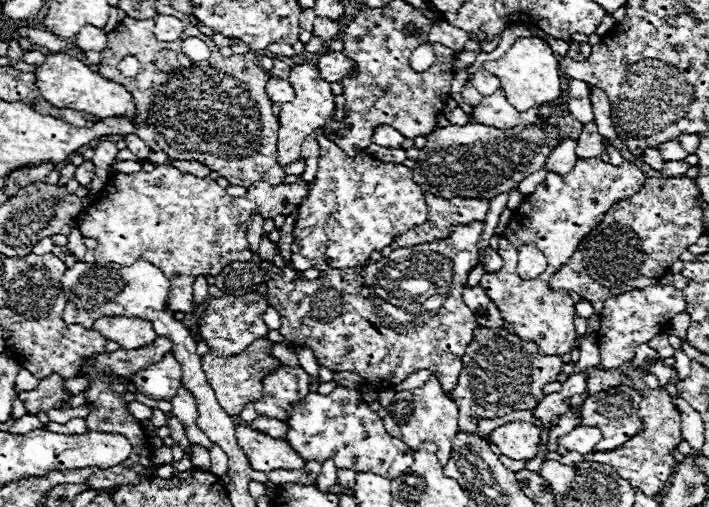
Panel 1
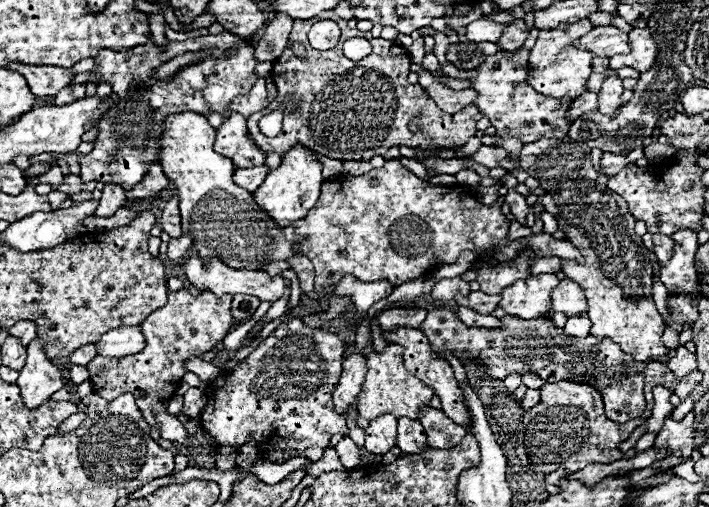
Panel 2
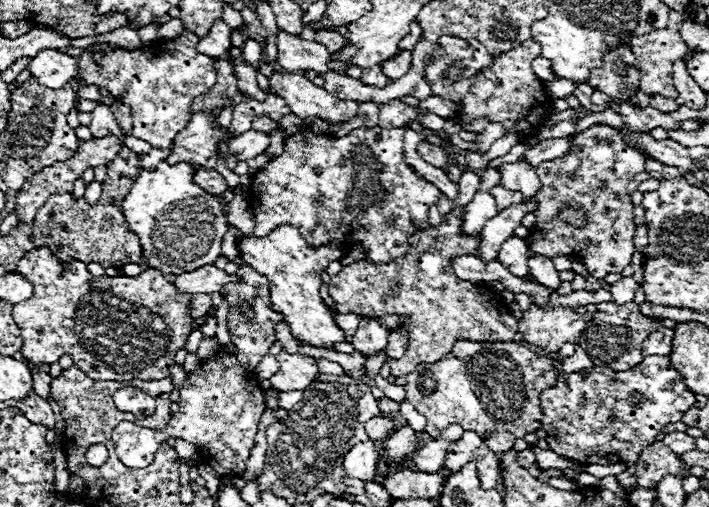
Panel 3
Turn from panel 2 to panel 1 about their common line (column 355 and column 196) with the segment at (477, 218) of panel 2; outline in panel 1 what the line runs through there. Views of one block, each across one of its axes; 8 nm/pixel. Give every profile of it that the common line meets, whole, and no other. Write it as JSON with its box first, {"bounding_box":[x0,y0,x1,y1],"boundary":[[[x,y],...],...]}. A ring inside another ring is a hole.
{"bounding_box":[80,166,304,312],"boundary":[[[154,166],[152,172],[140,170],[134,174],[114,174],[108,178],[104,192],[98,202],[90,208],[86,220],[80,224],[80,232],[86,238],[96,238],[98,248],[94,250],[96,260],[108,260],[114,264],[134,264],[136,260],[148,260],[156,264],[164,276],[168,276],[172,284],[172,292],[168,292],[168,308],[172,312],[194,312],[192,300],[192,284],[198,274],[216,274],[230,262],[252,260],[252,250],[246,242],[246,224],[252,212],[260,212],[266,218],[276,218],[278,214],[292,214],[294,208],[304,200],[304,182],[298,184],[280,184],[270,186],[268,182],[256,182],[248,188],[248,192],[240,198],[226,194],[216,180],[199,178],[184,173],[174,166]]]}

